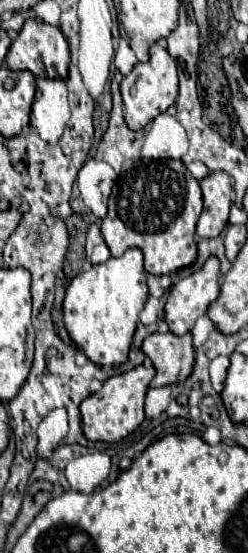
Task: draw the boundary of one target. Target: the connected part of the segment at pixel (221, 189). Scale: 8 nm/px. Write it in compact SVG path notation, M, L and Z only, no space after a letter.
M209 173L205 179L201 179L201 191L203 191L203 213L197 221L197 235L199 237L217 237L229 219L229 207L231 207L231 177L227 173Z

